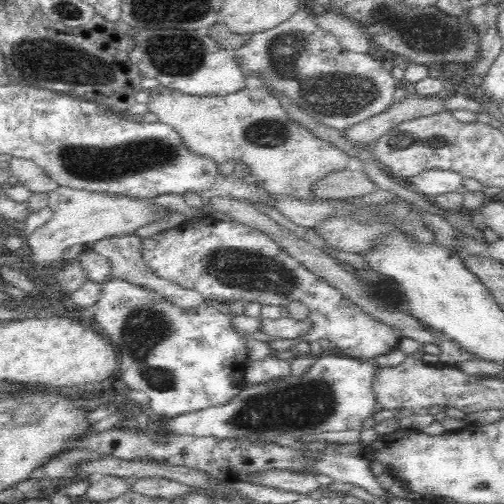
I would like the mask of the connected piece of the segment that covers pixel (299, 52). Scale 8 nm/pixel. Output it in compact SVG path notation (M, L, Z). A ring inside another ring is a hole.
M303 4L303 11L296 11L288 20L268 30L250 35L246 44L240 45L233 52L236 64L242 69L245 78L256 78L263 82L261 87L273 97L283 96L291 100L300 110L309 116L316 124L321 124L332 130L343 131L386 112L394 103L396 82L381 65L381 56L375 53L362 54L344 50L341 44L329 34L322 32L314 24Z

